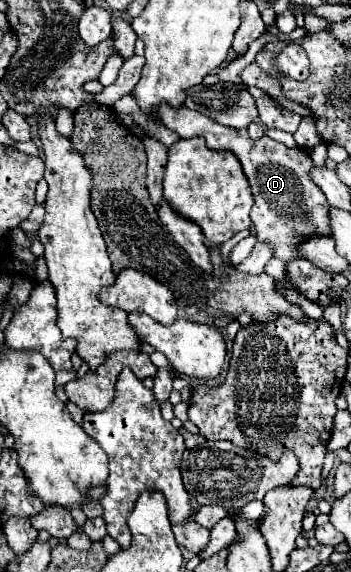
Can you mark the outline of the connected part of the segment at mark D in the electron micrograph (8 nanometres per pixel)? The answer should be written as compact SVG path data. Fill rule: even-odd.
M159 105L159 109L155 109L155 117L159 117L161 125L175 131L181 139L187 139L191 135L203 135L209 149L233 151L239 157L255 197L251 209L251 221L257 231L257 239L269 241L275 247L277 259L291 261L299 257L297 255L299 241L307 237L331 235L329 205L323 197L323 191L309 177L309 169L313 167L313 161L307 151L297 147L287 149L283 143L273 141L267 135L261 139L251 139L245 129L223 127L211 121L209 117L185 107L171 109L171 105Z

